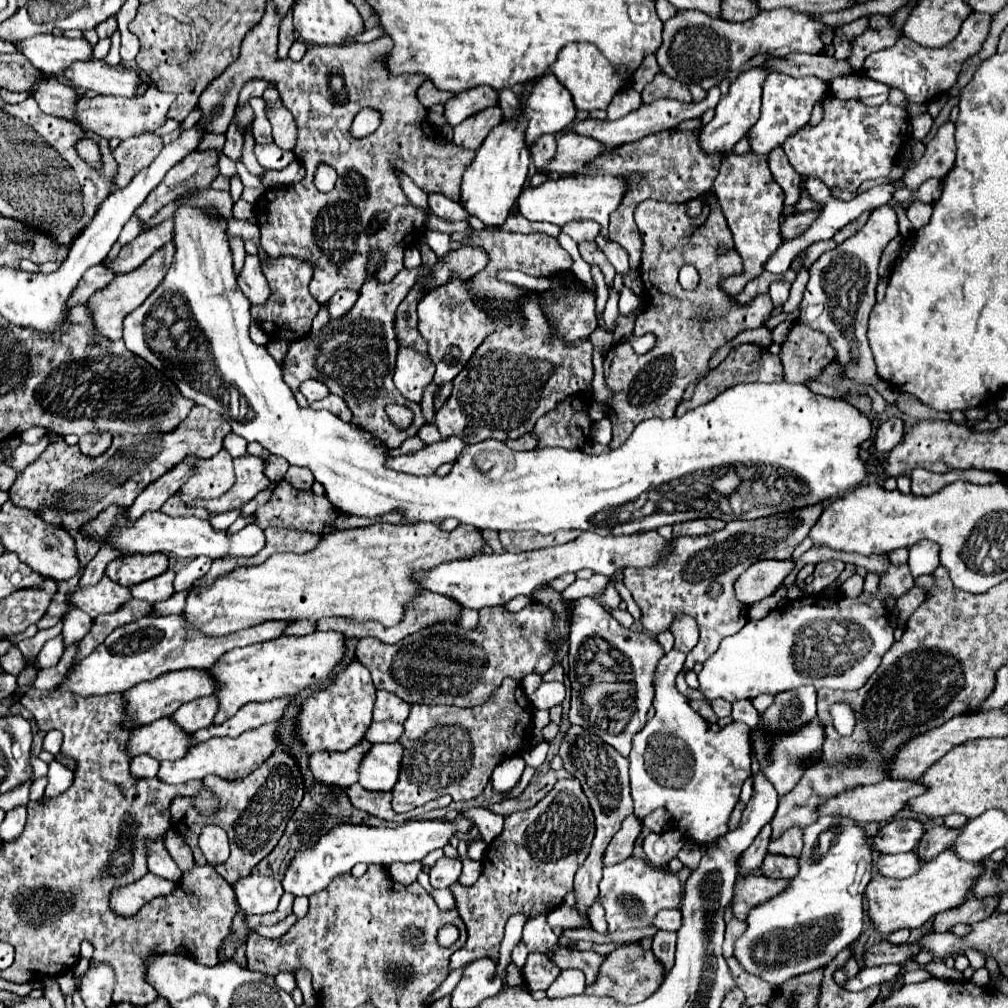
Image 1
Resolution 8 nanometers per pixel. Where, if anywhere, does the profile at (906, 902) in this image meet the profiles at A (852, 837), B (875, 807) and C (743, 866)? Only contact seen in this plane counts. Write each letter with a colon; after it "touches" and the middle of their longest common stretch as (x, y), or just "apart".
A: touches (867, 885)
B: apart
C: apart

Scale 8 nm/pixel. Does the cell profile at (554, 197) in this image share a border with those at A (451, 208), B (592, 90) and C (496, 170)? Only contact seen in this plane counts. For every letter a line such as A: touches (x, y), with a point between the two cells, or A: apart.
A: apart
B: apart
C: touches (520, 193)

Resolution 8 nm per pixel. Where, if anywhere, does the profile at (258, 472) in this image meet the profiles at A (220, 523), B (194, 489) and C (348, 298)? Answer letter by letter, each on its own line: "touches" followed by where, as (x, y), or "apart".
A: touches (225, 511)
B: touches (225, 491)
C: apart

